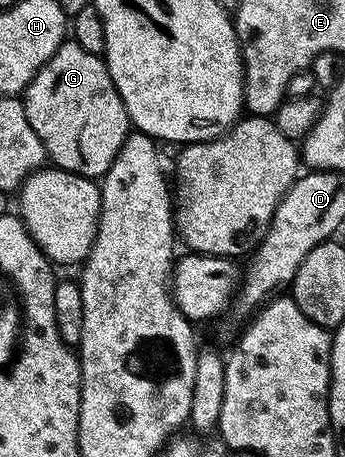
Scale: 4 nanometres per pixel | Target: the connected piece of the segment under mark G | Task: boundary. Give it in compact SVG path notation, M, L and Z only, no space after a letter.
M64 41L35 74L22 100L29 125L41 137L54 166L98 180L113 165L128 135L129 120L107 64L100 56L81 49L79 43Z

